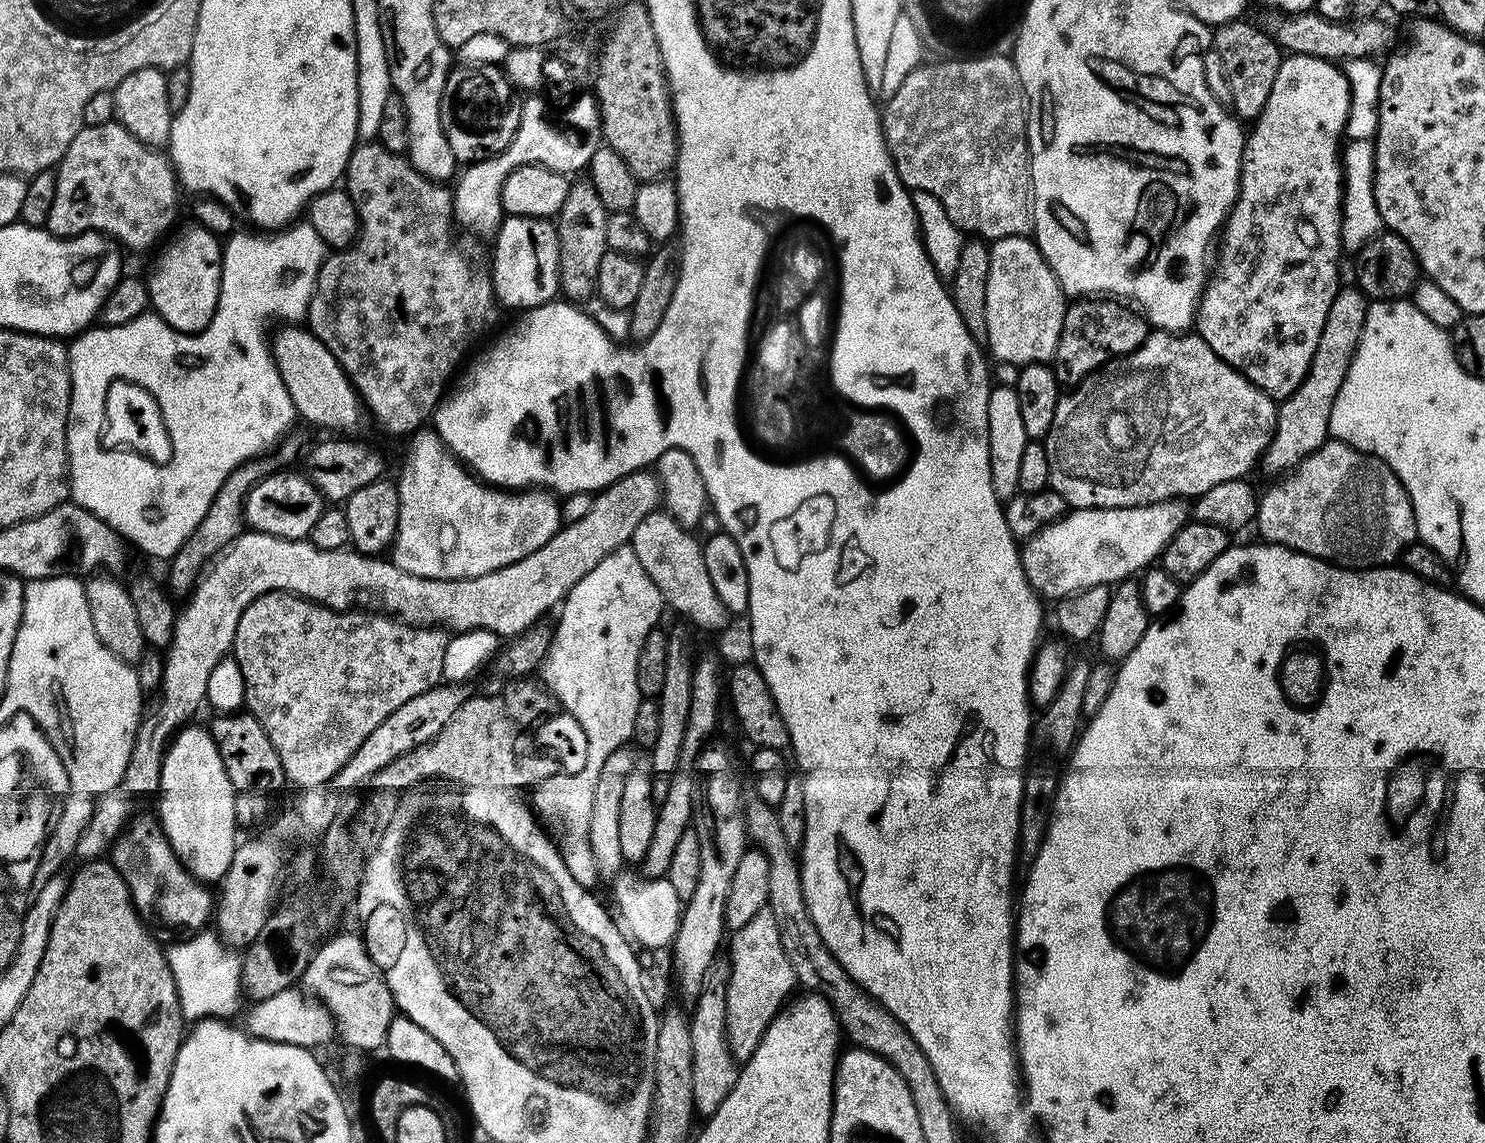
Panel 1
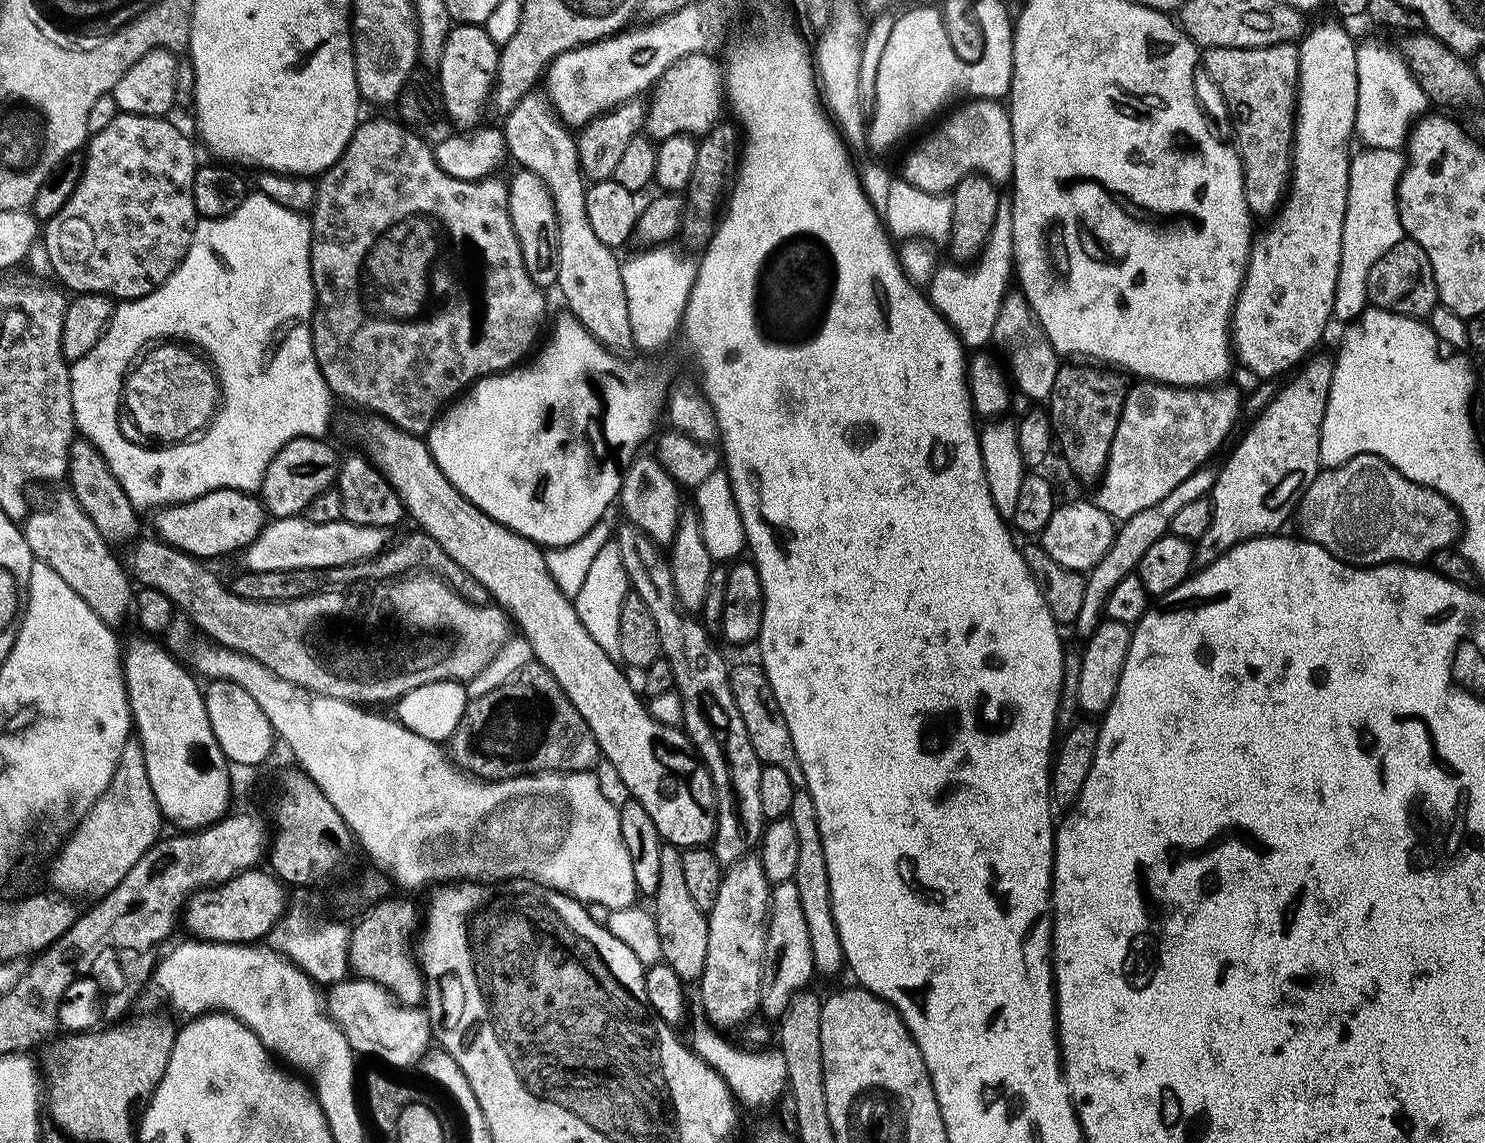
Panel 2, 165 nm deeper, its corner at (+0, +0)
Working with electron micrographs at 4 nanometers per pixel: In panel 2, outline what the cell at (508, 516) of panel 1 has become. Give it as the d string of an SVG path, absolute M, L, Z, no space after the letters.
M303 515L281 516L265 523L247 548L243 549L244 568L250 572L278 571L296 574L299 568L344 568L359 560L371 561L389 547L389 529L352 524L349 520L315 524Z

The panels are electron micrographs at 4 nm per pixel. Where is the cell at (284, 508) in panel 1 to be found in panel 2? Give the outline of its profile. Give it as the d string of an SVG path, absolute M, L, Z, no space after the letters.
M219 488L186 503L163 505L154 513L155 535L197 559L211 560L248 547L266 523L259 497L233 488Z

